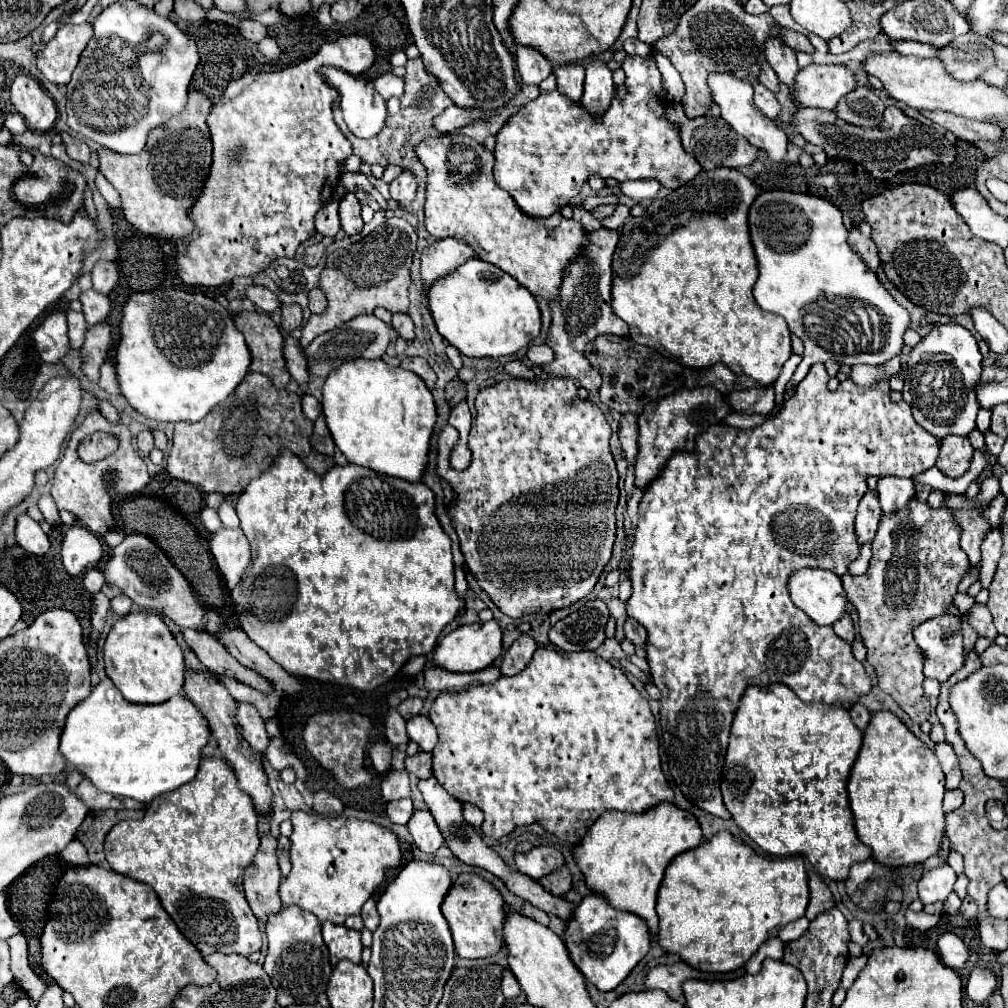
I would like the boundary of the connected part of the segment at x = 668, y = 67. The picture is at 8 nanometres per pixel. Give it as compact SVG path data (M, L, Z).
M651 46L651 51L652 57L662 74L662 83L666 90L666 99L670 102L680 103L685 93L685 87L679 72L670 60L664 57L654 46Z

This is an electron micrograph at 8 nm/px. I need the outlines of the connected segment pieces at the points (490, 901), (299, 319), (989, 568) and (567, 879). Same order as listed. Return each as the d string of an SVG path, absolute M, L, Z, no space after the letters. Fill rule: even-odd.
M475 873L459 875L443 901L443 915L451 927L455 951L459 957L465 957L465 959L491 957L503 947L505 901L501 893L483 877Z
M283 305L281 307L281 327L283 331L293 331L303 323L303 309L299 305Z
M995 527L985 541L981 543L980 583L988 588L993 580L999 558L1001 556L1001 531Z
M563 865L563 869L559 869L559 871L551 873L551 875L545 875L543 879L539 879L539 883L549 893L553 893L557 897L565 897L565 893L571 889L571 873Z

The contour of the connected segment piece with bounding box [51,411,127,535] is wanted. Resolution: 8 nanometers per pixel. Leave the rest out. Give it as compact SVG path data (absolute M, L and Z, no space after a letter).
M91 411L85 421L71 433L71 439L69 439L69 445L65 449L65 455L55 471L55 481L53 481L53 487L51 487L51 497L55 501L55 505L59 509L65 509L69 513L73 513L89 531L93 533L107 533L109 529L113 529L115 521L113 521L113 515L111 515L111 509L109 509L109 497L104 497L106 495L101 495L95 487L95 465L83 463L77 455L77 447L79 443L89 437L91 433L95 431L105 431L105 429L127 429L123 423L119 425L113 425L109 423L99 411Z

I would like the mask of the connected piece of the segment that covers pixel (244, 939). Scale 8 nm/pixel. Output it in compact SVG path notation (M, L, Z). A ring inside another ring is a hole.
M203 759L195 781L157 797L139 821L121 821L105 837L105 857L113 871L147 883L155 889L161 905L177 923L179 931L203 953L251 955L261 949L259 923L243 893L243 871L259 849L257 811L251 797L239 789L235 773L221 759Z

